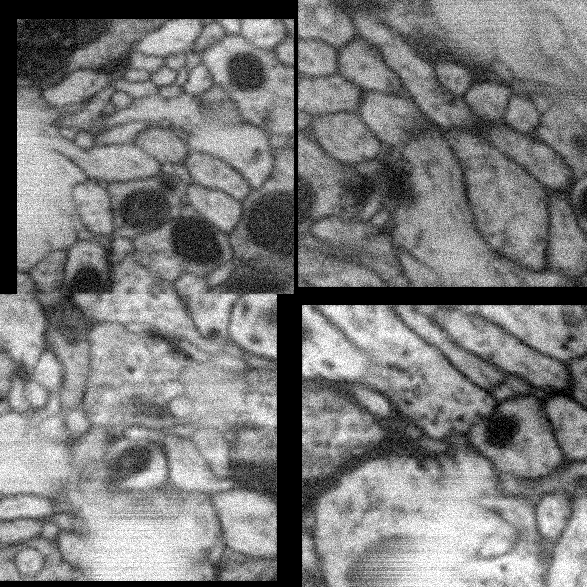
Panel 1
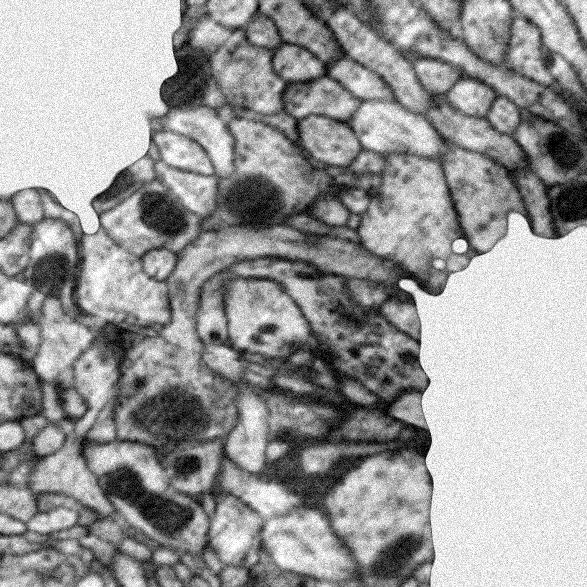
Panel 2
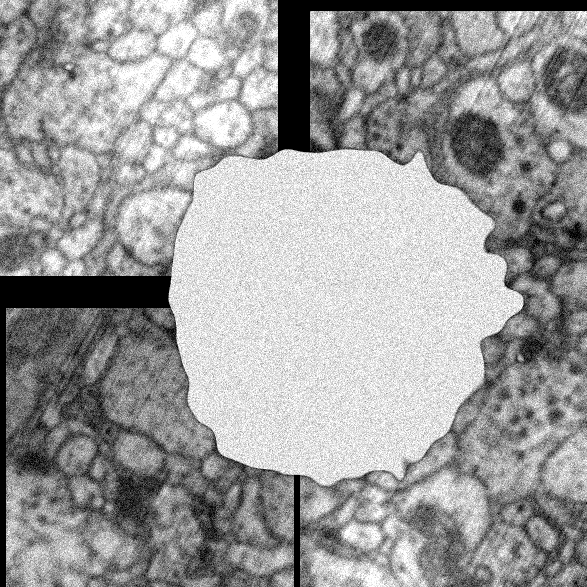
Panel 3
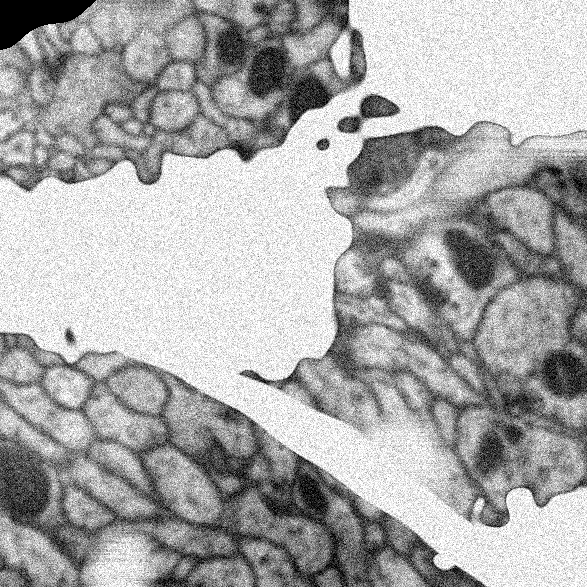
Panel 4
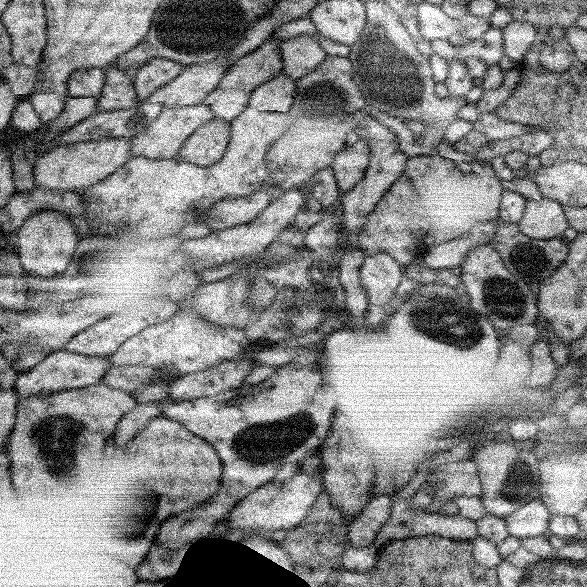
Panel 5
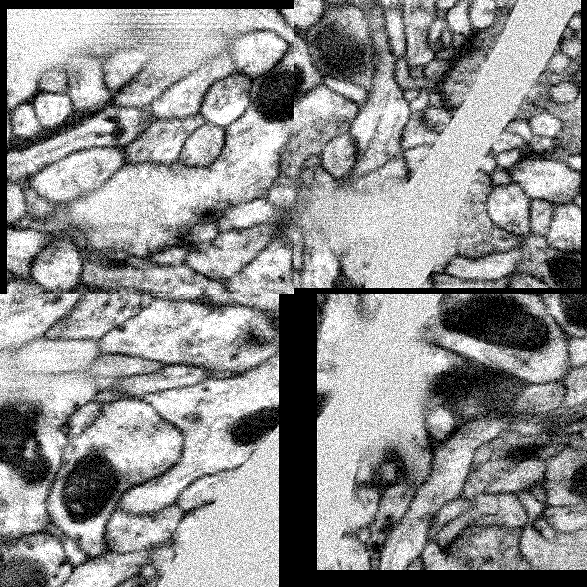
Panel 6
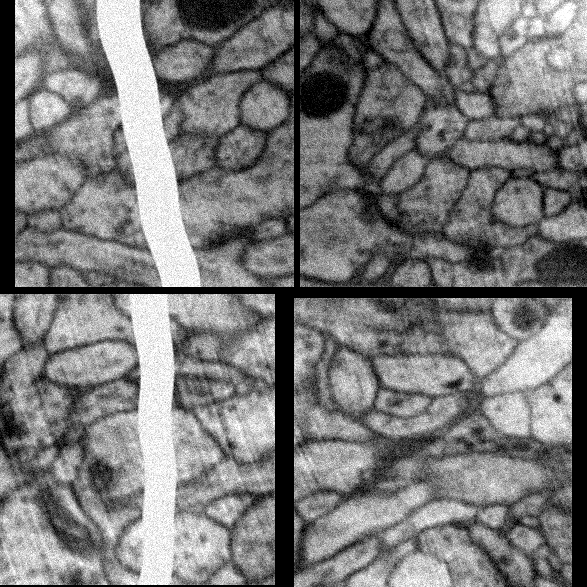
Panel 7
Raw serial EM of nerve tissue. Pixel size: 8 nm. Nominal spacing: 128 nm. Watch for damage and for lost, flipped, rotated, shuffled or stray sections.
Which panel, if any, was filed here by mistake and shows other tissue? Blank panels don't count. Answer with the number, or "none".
3

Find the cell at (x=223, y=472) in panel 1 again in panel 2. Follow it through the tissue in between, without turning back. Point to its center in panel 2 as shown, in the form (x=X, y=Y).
(x=246, y=446)

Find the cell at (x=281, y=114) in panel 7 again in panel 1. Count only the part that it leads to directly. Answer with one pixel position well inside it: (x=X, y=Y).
(x=315, y=58)

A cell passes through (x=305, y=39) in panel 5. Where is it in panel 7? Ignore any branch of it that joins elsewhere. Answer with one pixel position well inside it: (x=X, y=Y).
(x=287, y=72)

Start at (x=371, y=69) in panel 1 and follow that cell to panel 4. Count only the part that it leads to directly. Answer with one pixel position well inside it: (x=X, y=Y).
(x=108, y=454)

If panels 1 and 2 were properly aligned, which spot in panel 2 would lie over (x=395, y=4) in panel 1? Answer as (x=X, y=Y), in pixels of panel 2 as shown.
(x=372, y=4)

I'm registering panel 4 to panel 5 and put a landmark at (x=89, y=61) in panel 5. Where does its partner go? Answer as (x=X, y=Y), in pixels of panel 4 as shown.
(x=83, y=576)

